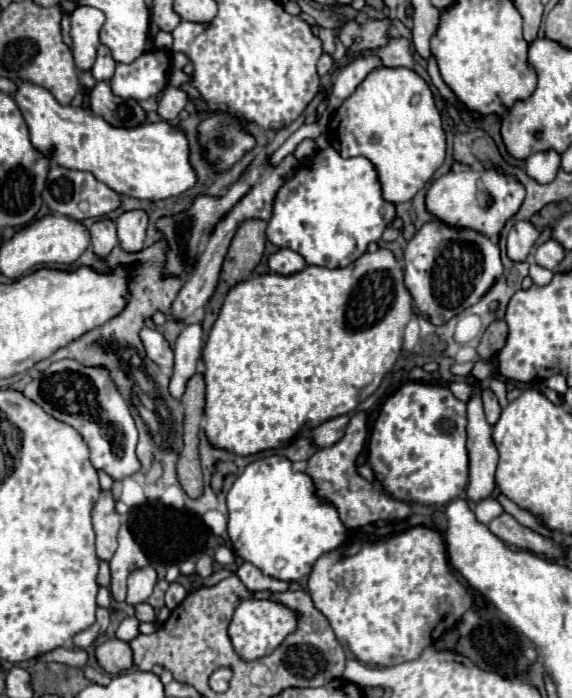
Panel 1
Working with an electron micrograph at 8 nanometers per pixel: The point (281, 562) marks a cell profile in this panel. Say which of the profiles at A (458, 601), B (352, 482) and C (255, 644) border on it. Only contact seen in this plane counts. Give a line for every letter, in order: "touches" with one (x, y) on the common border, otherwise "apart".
A: touches (322, 556)
B: touches (327, 502)
C: apart

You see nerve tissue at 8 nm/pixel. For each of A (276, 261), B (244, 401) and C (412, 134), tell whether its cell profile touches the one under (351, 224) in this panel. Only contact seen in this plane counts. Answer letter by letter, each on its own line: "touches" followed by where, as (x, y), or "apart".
A: touches (296, 252)
B: touches (336, 267)
C: touches (373, 167)

